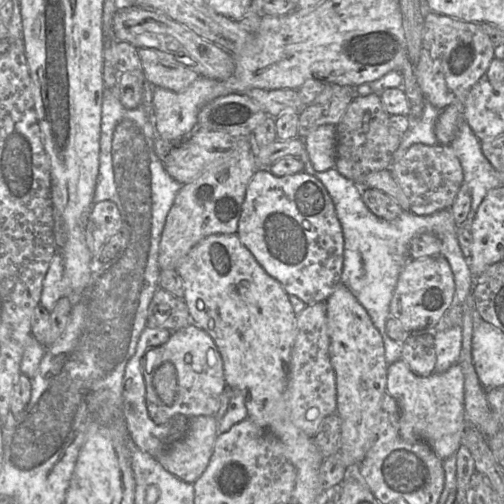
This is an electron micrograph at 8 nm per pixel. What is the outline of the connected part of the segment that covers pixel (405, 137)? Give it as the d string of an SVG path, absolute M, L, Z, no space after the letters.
M425 101L420 118L410 120L409 129L401 136L401 143L393 154L392 163L398 162L413 144L438 144L435 135L435 123L441 111Z

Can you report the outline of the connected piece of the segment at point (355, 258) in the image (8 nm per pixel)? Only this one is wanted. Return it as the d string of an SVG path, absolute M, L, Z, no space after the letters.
M305 148L299 159L304 164L304 172L316 177L324 185L333 201L344 238L341 283L364 307L372 323L381 334L385 348L385 359L389 366L401 359L402 343L392 340L386 334L385 324L390 317L390 302L399 274L411 259L409 246L412 239L423 233L431 233L441 241L440 255L449 263L455 283L452 305L463 305L473 290L474 279L470 272L470 262L463 256L460 249L457 240L458 226L454 222L452 211L448 208L427 216L417 216L410 211L402 211L395 220L380 219L371 213L362 201L361 189L367 187L361 187L345 178L335 168L325 172L314 170Z

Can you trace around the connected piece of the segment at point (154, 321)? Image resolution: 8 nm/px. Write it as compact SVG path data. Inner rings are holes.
M158 288L148 308L147 326L174 332L189 323L191 323L190 314L185 301Z

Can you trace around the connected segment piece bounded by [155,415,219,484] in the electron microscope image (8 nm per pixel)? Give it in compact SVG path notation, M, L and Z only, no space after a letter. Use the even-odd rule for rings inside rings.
M215 415L190 418L186 434L160 452L156 460L174 476L193 484L210 461L219 434L218 425Z

